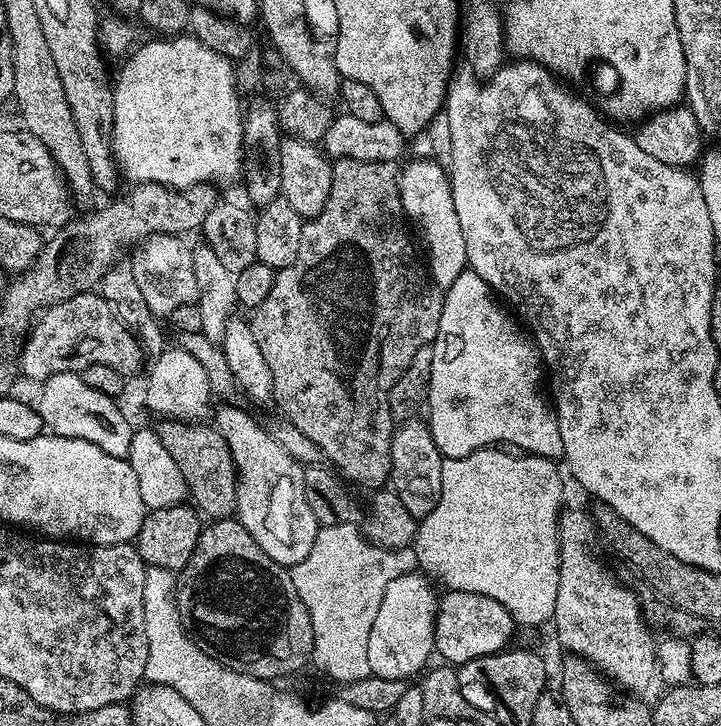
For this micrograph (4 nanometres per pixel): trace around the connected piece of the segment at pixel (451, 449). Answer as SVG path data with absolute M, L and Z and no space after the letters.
M462 271L455 278L454 284L443 293L443 298L438 334L430 345L432 361L426 405L426 423L440 455L453 460L476 452L479 448L497 446L501 442L515 442L526 454L559 461L564 454L562 430L558 430L553 401L549 393L548 396L544 393L546 368L531 335L500 309L501 301L477 272Z

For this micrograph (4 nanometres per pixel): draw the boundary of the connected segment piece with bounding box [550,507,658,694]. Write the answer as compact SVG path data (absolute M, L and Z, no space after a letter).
M565 507L560 513L560 569L558 570L558 598L554 602L554 614L550 621L551 627L556 627L556 636L560 639L560 644L565 649L565 653L581 656L583 660L588 660L600 672L603 672L613 684L619 686L623 691L629 694L644 694L648 687L655 681L658 676L658 644L654 639L652 641L652 632L648 629L648 624L644 621L644 612L640 609L640 600L608 569L608 564L602 557L596 553L595 540L598 540L596 523L592 521L591 515L587 511L584 512L580 508Z

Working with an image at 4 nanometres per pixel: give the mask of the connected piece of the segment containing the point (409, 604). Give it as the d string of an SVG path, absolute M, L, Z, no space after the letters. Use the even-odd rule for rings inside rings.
M414 571L403 572L386 586L378 614L374 614L374 626L370 626L368 643L374 649L369 651L368 657L372 675L408 680L414 672L419 673L425 667L424 656L433 655L438 592L432 589L431 583L433 581L427 575ZM404 652L408 656L404 656Z

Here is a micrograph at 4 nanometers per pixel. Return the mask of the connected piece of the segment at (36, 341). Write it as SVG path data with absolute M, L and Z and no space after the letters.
M91 290L43 309L35 319L19 351L22 374L37 382L55 373L79 373L90 365L110 366L131 376L142 364L143 348L136 336L120 322L104 296Z

